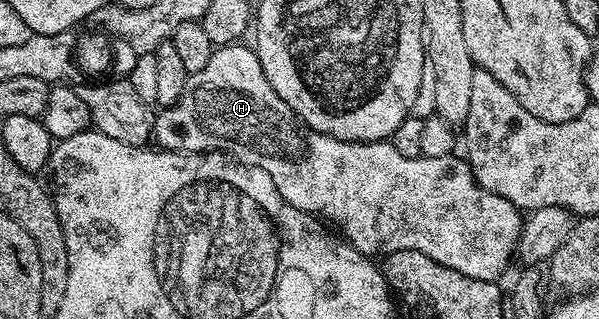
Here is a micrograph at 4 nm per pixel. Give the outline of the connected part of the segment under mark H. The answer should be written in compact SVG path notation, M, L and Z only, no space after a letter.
M243 45L220 46L212 49L209 64L205 64L205 68L201 68L201 72L188 77L179 99L172 106L158 111L155 118L153 138L162 149L176 152L222 152L234 158L236 162L243 162L247 166L256 166L265 172L269 172L269 180L273 180L273 184L277 184L277 192L281 192L283 199L289 204L293 204L293 208L302 210L304 214L314 214L316 218L327 224L336 222L343 229L341 231L342 237L350 242L354 250L359 250L368 256L376 256L375 254L386 256L402 250L416 250L417 252L425 252L425 256L437 260L437 264L445 264L445 268L453 268L473 280L494 282L502 279L501 276L506 272L511 258L513 260L516 257L516 246L525 218L509 200L505 200L500 194L494 194L480 186L466 157L455 158L456 155L450 153L436 158L424 158L422 156L406 158L401 156L401 152L397 152L397 148L393 148L390 141L387 140L382 142L342 142L331 134L322 134L313 128L309 128L300 120L297 112L293 112L293 108L289 108L289 104L285 104L285 100L281 100L281 96L277 96L277 92L273 92L273 84L269 84L254 49L250 45Z

